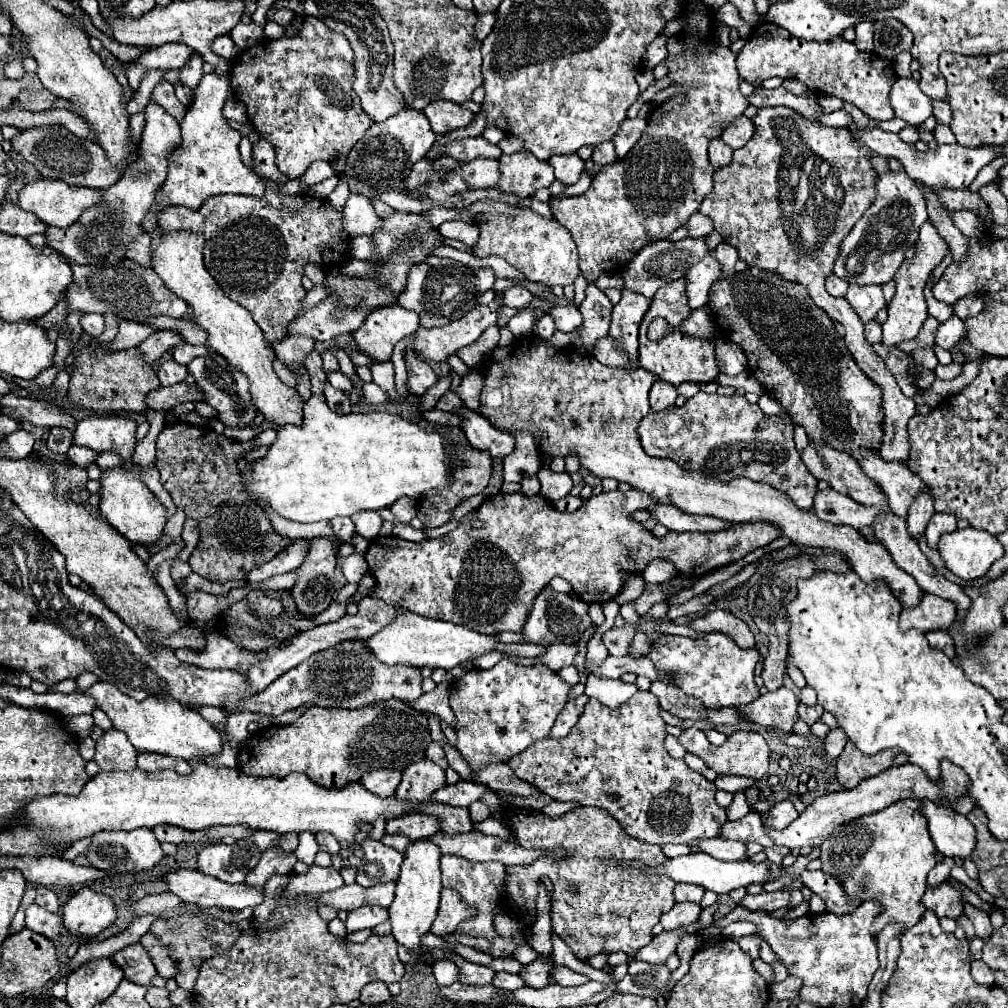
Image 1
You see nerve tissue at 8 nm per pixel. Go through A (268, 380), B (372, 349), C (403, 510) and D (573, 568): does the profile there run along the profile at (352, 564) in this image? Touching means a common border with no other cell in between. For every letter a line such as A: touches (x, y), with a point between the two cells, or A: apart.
A: apart
B: apart
C: apart
D: touches (367, 563)

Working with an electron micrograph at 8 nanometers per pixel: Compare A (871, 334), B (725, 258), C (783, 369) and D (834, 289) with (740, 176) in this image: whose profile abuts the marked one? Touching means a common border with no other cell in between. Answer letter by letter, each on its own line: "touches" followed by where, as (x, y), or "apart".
A: touches (864, 336)
B: touches (733, 247)
C: touches (874, 383)
D: touches (828, 292)

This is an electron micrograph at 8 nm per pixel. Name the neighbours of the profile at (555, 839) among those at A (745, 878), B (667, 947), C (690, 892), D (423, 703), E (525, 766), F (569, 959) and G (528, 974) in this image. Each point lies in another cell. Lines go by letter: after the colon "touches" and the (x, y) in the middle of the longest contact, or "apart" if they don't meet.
A: touches (664, 874)
B: touches (643, 947)
C: touches (673, 893)
D: apart
E: touches (620, 824)
F: touches (569, 947)
G: apart

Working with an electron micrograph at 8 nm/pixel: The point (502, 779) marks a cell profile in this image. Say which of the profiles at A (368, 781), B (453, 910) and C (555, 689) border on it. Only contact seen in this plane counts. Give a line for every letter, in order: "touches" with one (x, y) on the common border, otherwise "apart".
A: apart
B: apart
C: touches (490, 763)

